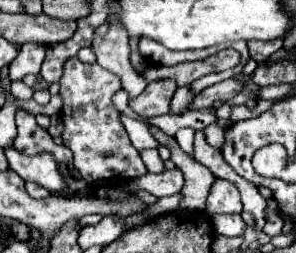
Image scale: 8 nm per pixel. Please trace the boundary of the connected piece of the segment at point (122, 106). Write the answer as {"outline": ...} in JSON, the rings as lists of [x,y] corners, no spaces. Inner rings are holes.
{"outline":[[[123,89],[119,90],[113,96],[113,103],[119,112],[124,113],[125,115],[131,118],[140,119],[140,117],[129,107],[128,100],[129,100],[129,95]]]}

